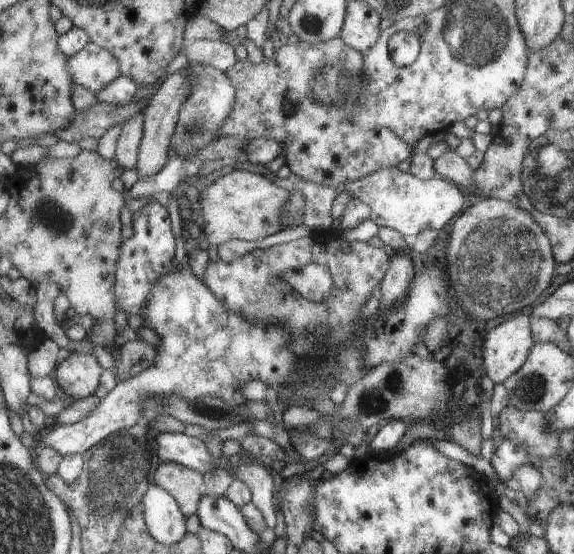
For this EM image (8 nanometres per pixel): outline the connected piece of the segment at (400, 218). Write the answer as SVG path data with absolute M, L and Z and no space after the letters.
M396 166L379 167L377 171L369 173L365 177L359 177L359 179L354 181L345 181L344 191L349 191L353 198L367 203L371 207L370 219L377 223L379 228L395 229L410 239L430 228L437 231L441 230L457 213L465 209L463 206L465 205L465 195L461 193L460 187L453 184L450 180L442 176L436 176L433 179L421 181L421 179L413 177L411 173L400 171Z

